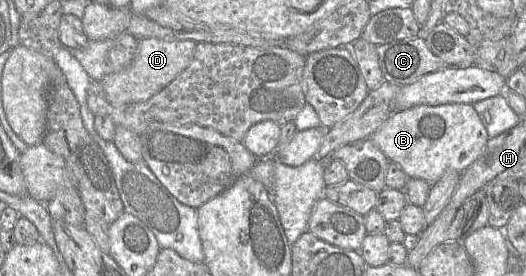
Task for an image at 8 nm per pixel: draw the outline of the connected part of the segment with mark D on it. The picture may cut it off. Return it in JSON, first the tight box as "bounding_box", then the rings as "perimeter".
{"bounding_box":[101,37,197,107],"perimeter":[[[144,37],[138,39],[131,64],[120,72],[106,76],[101,84],[106,100],[114,107],[146,101],[165,88],[192,62],[197,42],[169,38]]]}

